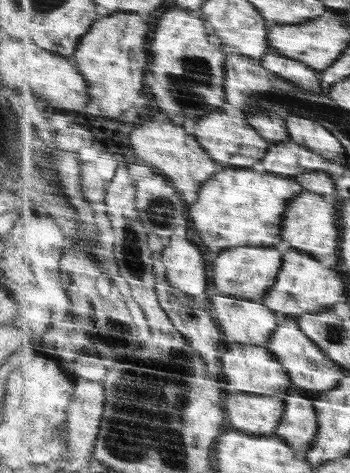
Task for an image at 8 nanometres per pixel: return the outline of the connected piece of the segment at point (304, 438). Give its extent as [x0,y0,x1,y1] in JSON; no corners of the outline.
[277,392,320,455]

